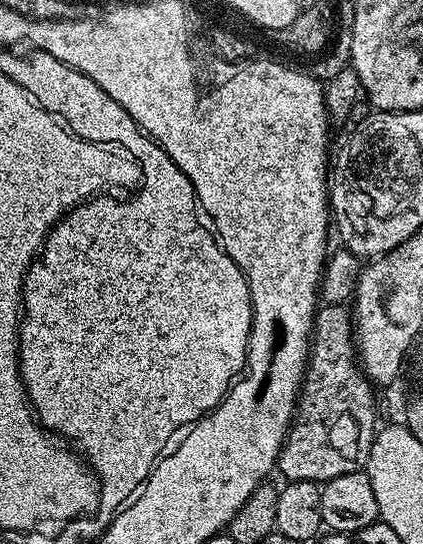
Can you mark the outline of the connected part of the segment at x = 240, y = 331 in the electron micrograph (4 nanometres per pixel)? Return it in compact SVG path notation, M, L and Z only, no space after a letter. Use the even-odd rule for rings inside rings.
M161 149L157 158L153 158L153 166L142 169L142 182L132 194L135 195L125 200L101 194L72 208L53 225L53 231L46 236L39 257L25 273L25 282L21 285L23 317L19 322L17 356L21 364L21 382L25 386L25 395L29 397L29 404L42 427L76 447L80 457L97 475L101 481L99 510L106 516L116 514L144 487L146 478L153 473L154 466L166 449L164 446L174 441L173 433L176 430L184 431L194 422L200 422L225 399L230 386L238 381L239 375L246 369L245 354L249 350L249 332L253 323L253 305L243 272L235 260L231 260L221 249L210 227L199 217L199 203L193 185L164 150Z

